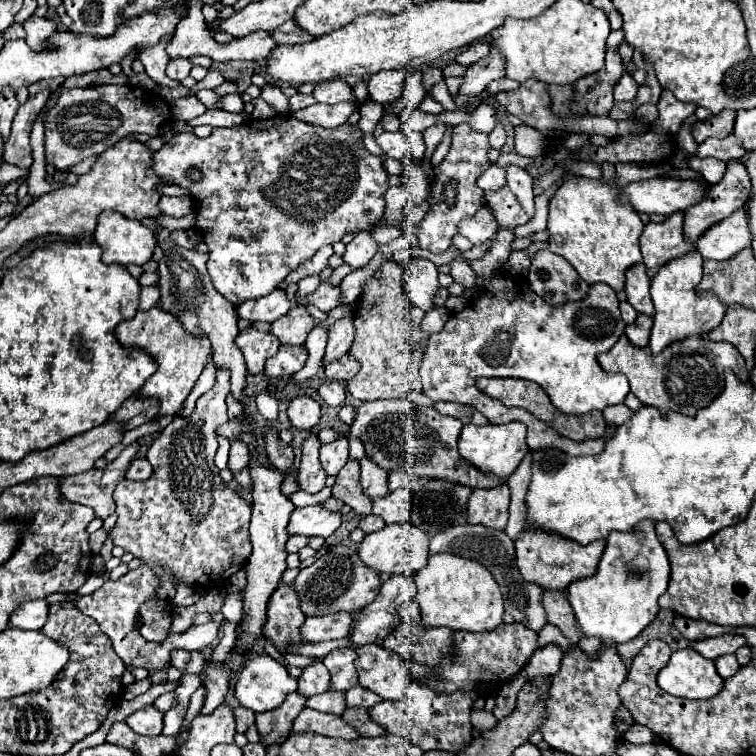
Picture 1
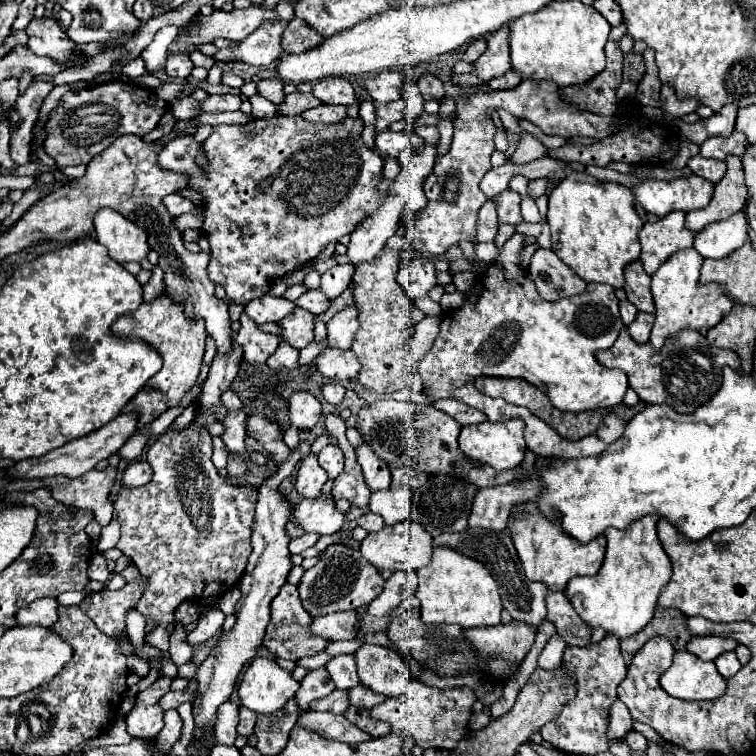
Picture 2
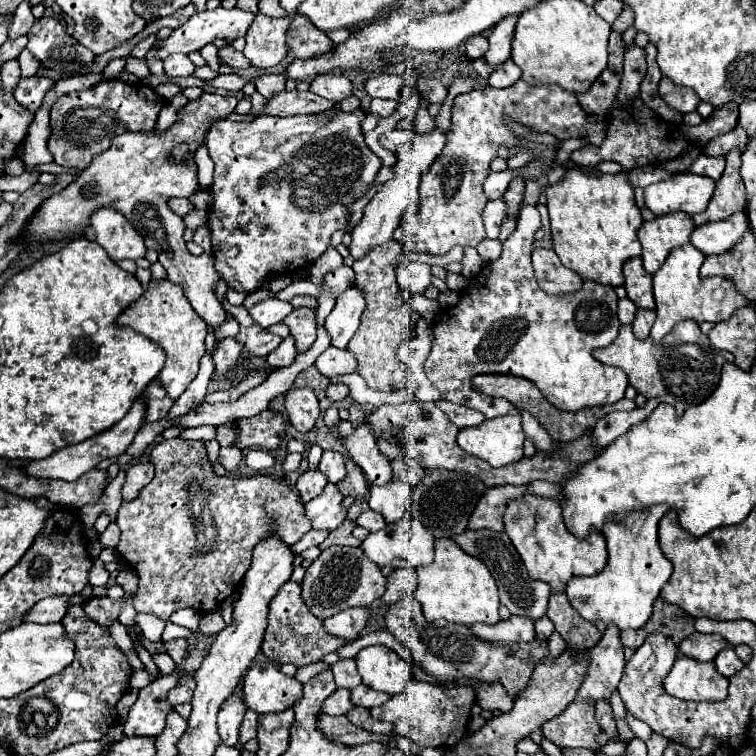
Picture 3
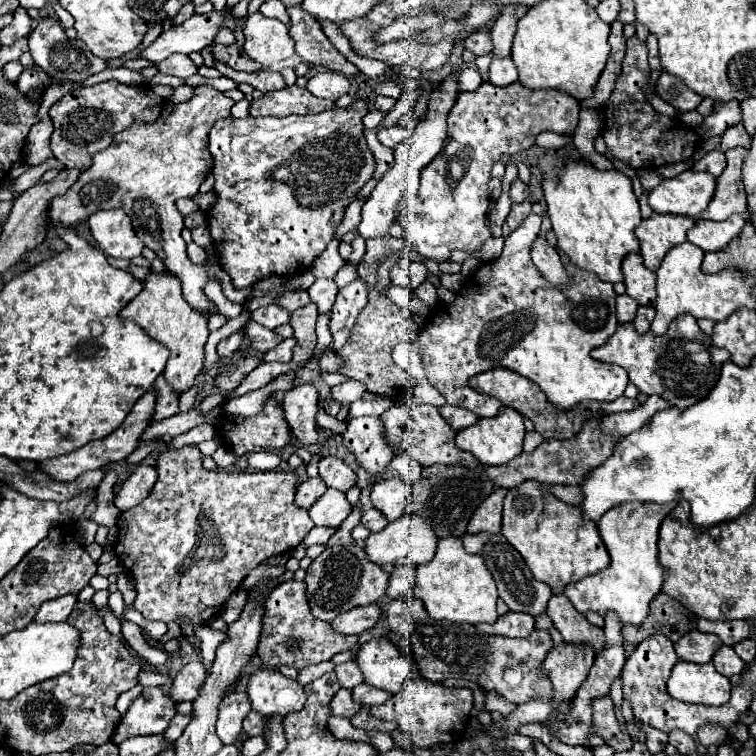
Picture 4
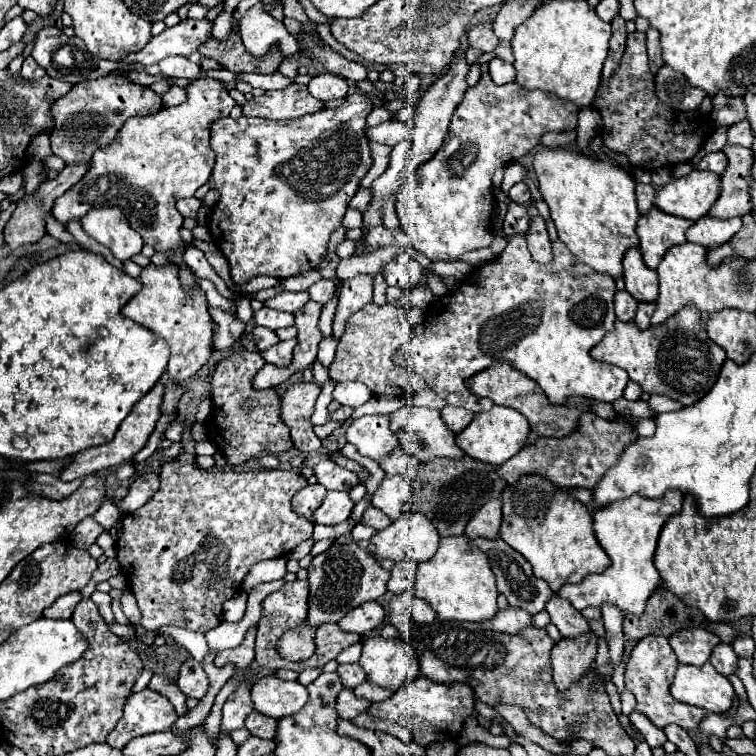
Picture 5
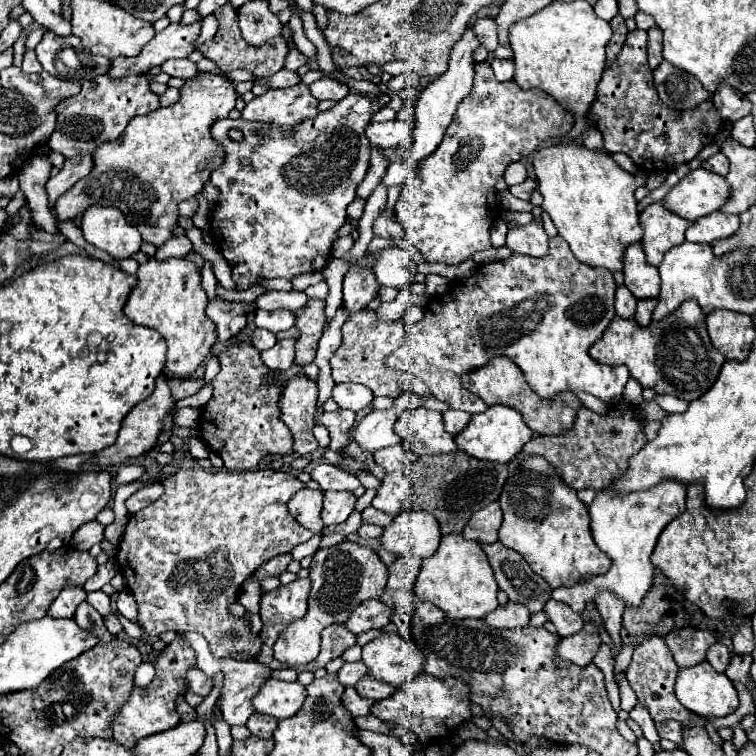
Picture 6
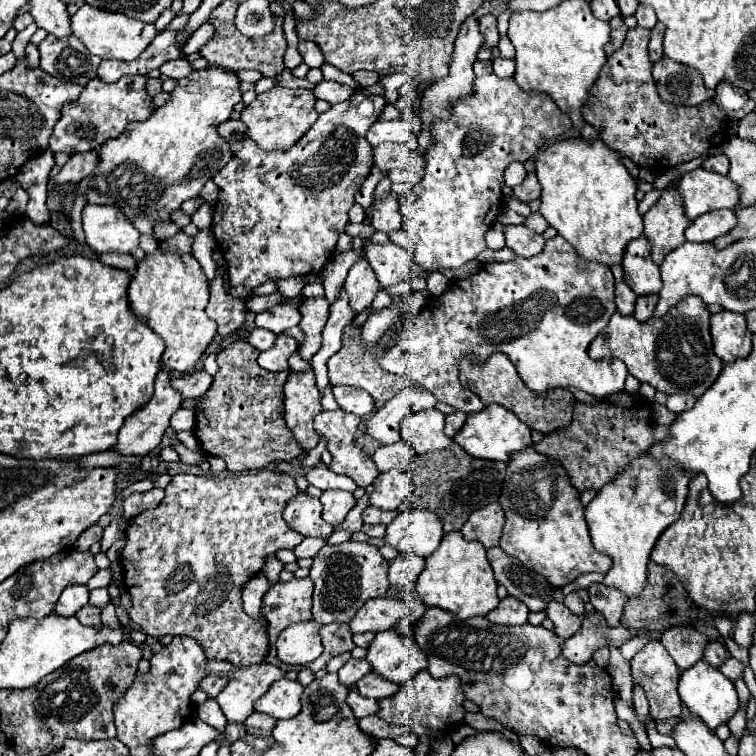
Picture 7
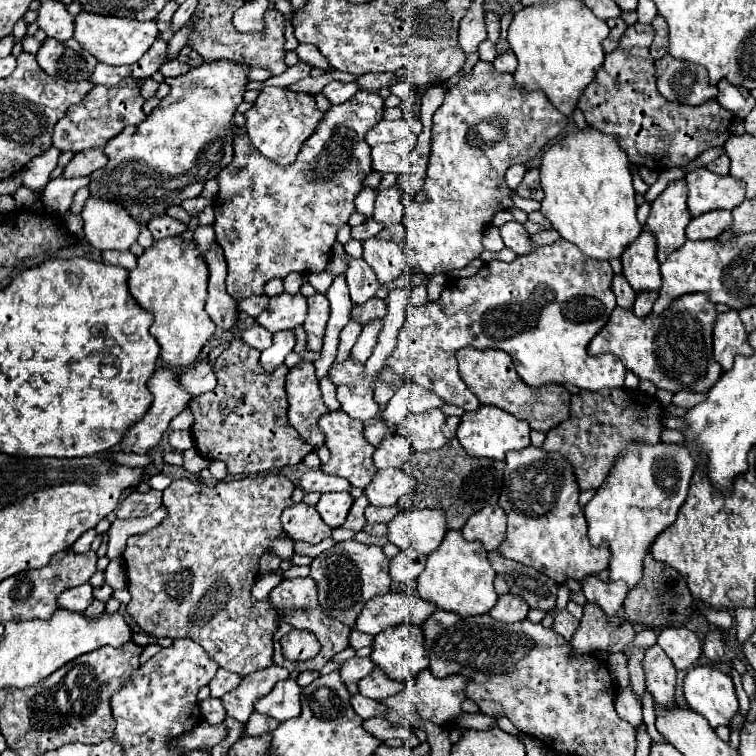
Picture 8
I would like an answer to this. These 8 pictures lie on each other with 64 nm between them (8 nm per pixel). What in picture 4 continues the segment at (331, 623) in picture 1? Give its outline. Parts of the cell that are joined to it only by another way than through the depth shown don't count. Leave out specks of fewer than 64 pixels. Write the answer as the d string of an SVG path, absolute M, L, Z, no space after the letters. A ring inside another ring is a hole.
M368 604L368 606L358 606L332 622L332 628L340 634L360 634L364 630L370 630L378 618L380 618L380 606L378 604Z

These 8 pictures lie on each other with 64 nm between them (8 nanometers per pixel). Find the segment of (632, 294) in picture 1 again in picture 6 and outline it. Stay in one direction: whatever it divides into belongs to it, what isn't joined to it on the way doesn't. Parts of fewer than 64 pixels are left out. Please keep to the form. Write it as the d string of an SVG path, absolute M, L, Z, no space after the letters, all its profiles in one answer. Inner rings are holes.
M640 242L630 244L624 254L624 284L640 300L656 298L660 292L658 268L646 262L646 254Z

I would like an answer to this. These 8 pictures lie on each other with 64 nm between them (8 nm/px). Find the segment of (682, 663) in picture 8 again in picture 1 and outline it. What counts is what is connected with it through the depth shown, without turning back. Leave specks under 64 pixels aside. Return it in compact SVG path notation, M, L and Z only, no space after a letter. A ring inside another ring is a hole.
M724 634L724 636L716 636L716 638L704 638L704 640L698 640L698 642L692 642L690 648L696 648L698 654L702 654L704 658L710 658L710 660L716 660L718 656L722 654L734 654L740 646L744 646L746 642L742 640L742 636L730 636L730 634Z

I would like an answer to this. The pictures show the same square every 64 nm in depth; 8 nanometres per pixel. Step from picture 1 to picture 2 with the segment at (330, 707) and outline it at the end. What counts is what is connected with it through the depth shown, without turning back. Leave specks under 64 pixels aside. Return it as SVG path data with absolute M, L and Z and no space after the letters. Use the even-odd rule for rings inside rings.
M334 690L326 698L318 700L312 704L312 710L322 710L322 712L332 712L332 714L344 714L346 708L350 706L348 692L346 690Z

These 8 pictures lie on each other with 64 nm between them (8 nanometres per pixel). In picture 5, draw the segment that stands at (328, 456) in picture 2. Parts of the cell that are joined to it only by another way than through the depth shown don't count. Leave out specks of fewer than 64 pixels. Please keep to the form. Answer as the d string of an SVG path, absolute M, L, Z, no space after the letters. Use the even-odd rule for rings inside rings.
M322 458L314 466L314 474L326 490L350 490L360 482L354 472L336 466L330 458Z

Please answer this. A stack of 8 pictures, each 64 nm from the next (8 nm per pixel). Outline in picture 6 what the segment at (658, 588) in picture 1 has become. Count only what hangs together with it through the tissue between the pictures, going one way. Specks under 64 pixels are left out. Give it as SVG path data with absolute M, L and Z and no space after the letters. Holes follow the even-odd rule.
M672 478L658 482L648 490L638 490L622 496L614 490L610 492L600 490L594 502L588 506L590 530L596 546L604 554L612 554L612 568L602 576L594 576L588 584L556 588L552 592L552 598L566 602L574 612L582 612L586 602L592 602L594 596L602 590L614 592L616 596L624 598L626 604L640 604L652 584L654 566L650 562L650 556L656 546L656 540L660 532L666 528L666 524L684 512L684 502L686 502L686 484Z

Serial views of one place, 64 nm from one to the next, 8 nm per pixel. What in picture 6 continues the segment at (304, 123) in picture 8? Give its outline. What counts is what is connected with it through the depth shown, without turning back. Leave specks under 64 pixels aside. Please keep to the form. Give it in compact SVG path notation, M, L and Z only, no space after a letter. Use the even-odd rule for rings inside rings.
M306 84L292 88L270 88L264 96L256 96L242 110L242 118L248 122L260 122L282 128L288 136L294 126L314 118L318 114L318 100L310 94Z

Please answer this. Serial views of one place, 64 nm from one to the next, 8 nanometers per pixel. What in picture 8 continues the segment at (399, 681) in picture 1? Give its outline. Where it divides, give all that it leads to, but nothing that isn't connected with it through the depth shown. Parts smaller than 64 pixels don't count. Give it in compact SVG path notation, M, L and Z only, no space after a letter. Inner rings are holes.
M396 624L374 636L372 662L390 678L406 682L428 668L422 626Z

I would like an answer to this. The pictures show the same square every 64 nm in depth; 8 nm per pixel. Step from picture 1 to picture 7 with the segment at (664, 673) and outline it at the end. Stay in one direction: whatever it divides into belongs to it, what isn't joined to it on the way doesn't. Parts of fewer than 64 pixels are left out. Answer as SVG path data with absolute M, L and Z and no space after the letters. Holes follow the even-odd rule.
M700 660L692 668L682 672L678 682L678 694L680 694L680 700L688 706L688 710L694 716L702 718L712 732L716 730L716 726L726 724L738 710L738 694L734 684L718 668L710 666L706 660Z

